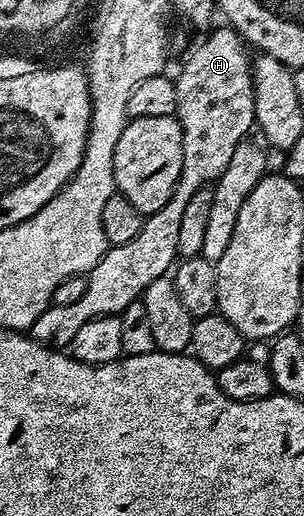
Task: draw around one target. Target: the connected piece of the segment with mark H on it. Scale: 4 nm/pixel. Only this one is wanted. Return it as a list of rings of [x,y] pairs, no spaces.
[[[221,24],[218,30],[212,30],[175,74],[175,117],[183,132],[183,168],[175,192],[171,192],[171,200],[167,200],[159,212],[146,217],[143,228],[139,228],[139,236],[135,236],[131,244],[106,249],[99,264],[89,270],[87,292],[83,292],[75,304],[50,304],[39,315],[31,327],[31,337],[41,346],[67,348],[87,320],[108,314],[120,316],[123,308],[138,301],[154,280],[166,277],[174,269],[187,204],[199,188],[216,183],[217,178],[223,176],[227,164],[231,164],[231,156],[235,156],[235,148],[250,137],[249,129],[254,129],[257,121],[250,51],[245,39],[232,26]]]

